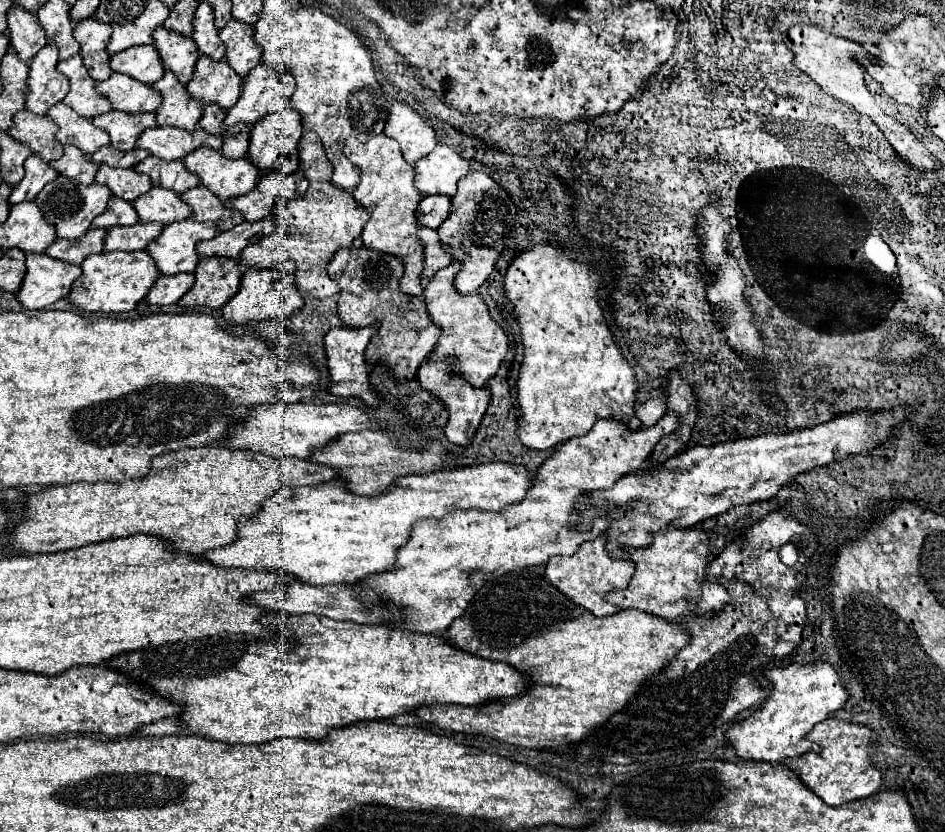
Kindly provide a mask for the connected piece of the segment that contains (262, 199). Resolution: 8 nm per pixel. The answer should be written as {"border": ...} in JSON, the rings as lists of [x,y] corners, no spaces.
{"border":[[[270,171],[262,175],[258,185],[250,193],[242,197],[232,197],[230,201],[224,201],[224,205],[230,209],[238,209],[246,217],[246,221],[260,221],[272,213],[272,207],[278,197],[284,197],[288,203],[290,199],[304,195],[306,189],[308,181],[302,173],[282,175]]]}

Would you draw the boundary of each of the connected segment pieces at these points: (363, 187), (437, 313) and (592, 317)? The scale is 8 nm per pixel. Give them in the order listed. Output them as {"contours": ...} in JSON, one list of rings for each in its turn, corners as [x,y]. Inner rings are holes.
{"contours":[[[[384,133],[368,137],[366,143],[360,143],[358,139],[344,139],[342,151],[345,157],[362,169],[360,183],[352,195],[358,203],[370,209],[370,221],[362,229],[364,247],[398,255],[406,265],[404,277],[400,279],[400,289],[410,295],[420,295],[420,273],[424,269],[424,253],[422,241],[418,241],[416,213],[422,193],[414,189],[414,165],[404,161],[398,141],[394,141],[392,137],[384,137]]],[[[452,261],[452,265],[440,269],[434,279],[428,283],[424,291],[424,301],[428,305],[428,313],[434,323],[442,327],[442,335],[436,343],[434,355],[430,357],[432,361],[438,361],[446,355],[456,355],[458,361],[454,365],[454,371],[462,373],[468,383],[472,385],[486,385],[490,377],[496,375],[502,359],[506,357],[510,345],[508,345],[508,335],[504,329],[492,319],[486,301],[478,293],[468,293],[462,295],[454,289],[454,277],[462,269],[462,263]]],[[[554,239],[550,241],[542,241],[542,243],[534,243],[532,249],[524,249],[520,255],[516,255],[516,259],[512,261],[512,265],[508,267],[508,273],[506,273],[506,283],[504,283],[504,289],[506,289],[506,297],[510,299],[510,303],[514,305],[514,315],[518,317],[520,321],[520,331],[522,331],[522,345],[524,345],[524,359],[522,359],[522,367],[520,367],[520,375],[518,375],[518,403],[520,403],[520,409],[522,409],[522,417],[520,417],[520,429],[518,429],[518,437],[520,441],[526,445],[526,447],[532,447],[532,449],[550,449],[550,447],[556,447],[572,437],[578,437],[582,433],[588,433],[592,429],[592,425],[598,421],[598,419],[616,419],[616,421],[622,421],[626,423],[630,429],[640,429],[642,423],[640,419],[634,415],[634,403],[636,403],[636,393],[638,393],[638,381],[636,381],[636,375],[634,375],[634,369],[632,365],[626,361],[624,353],[620,351],[620,347],[616,345],[616,339],[610,331],[610,327],[606,325],[606,319],[604,319],[604,309],[600,305],[600,297],[598,297],[598,291],[602,291],[602,275],[596,267],[592,267],[590,263],[584,263],[576,257],[570,257],[564,253],[562,245]]]]}

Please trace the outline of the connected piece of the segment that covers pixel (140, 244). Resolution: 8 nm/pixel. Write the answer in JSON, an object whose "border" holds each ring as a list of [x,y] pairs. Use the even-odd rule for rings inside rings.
{"border":[[[136,223],[132,227],[114,227],[104,239],[104,251],[140,251],[162,233],[164,225]]]}

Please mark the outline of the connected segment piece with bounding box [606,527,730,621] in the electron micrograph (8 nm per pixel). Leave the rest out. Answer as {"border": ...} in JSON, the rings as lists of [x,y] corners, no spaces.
{"border":[[[666,527],[654,535],[654,543],[646,549],[632,549],[630,559],[636,561],[636,573],[630,579],[630,585],[626,589],[616,589],[606,595],[606,601],[612,605],[618,605],[620,609],[640,609],[658,617],[664,617],[668,621],[676,621],[678,617],[686,615],[690,607],[700,607],[700,611],[722,611],[726,603],[730,603],[728,589],[722,589],[718,583],[706,581],[706,569],[710,563],[710,535],[704,529],[674,529]]]}

